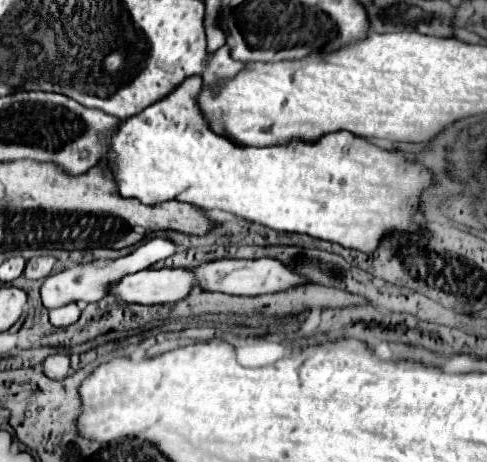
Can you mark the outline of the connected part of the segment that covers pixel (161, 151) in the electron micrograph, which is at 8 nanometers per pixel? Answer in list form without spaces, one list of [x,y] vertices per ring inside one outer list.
[[[190,76],[168,96],[140,114],[122,120],[116,130],[104,134],[108,152],[100,162],[108,162],[104,168],[114,174],[120,196],[132,196],[144,204],[180,200],[206,210],[218,208],[278,232],[300,232],[362,252],[372,252],[380,238],[392,230],[414,232],[418,228],[412,216],[420,192],[430,184],[430,174],[420,164],[408,162],[396,152],[382,150],[344,130],[324,134],[316,142],[290,140],[284,146],[266,148],[238,146],[208,128],[204,116],[196,108],[196,94],[200,88],[202,76]]]

